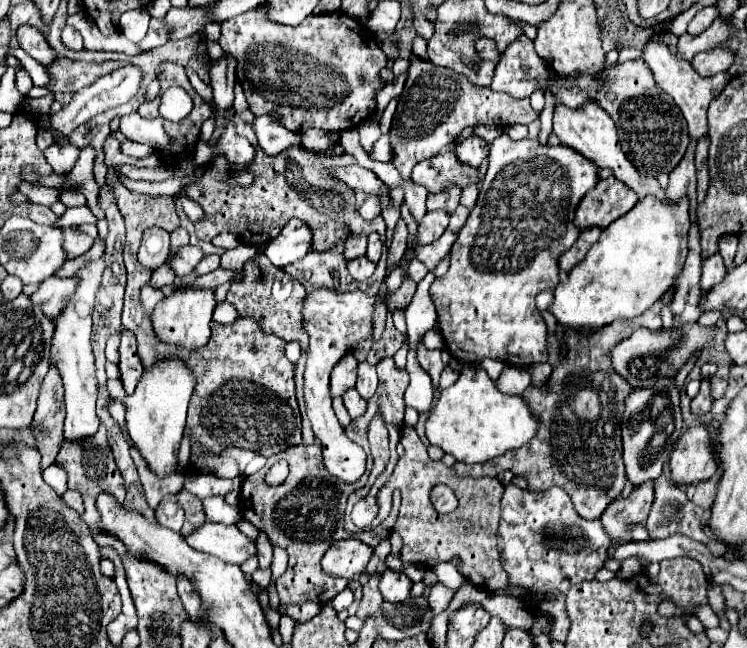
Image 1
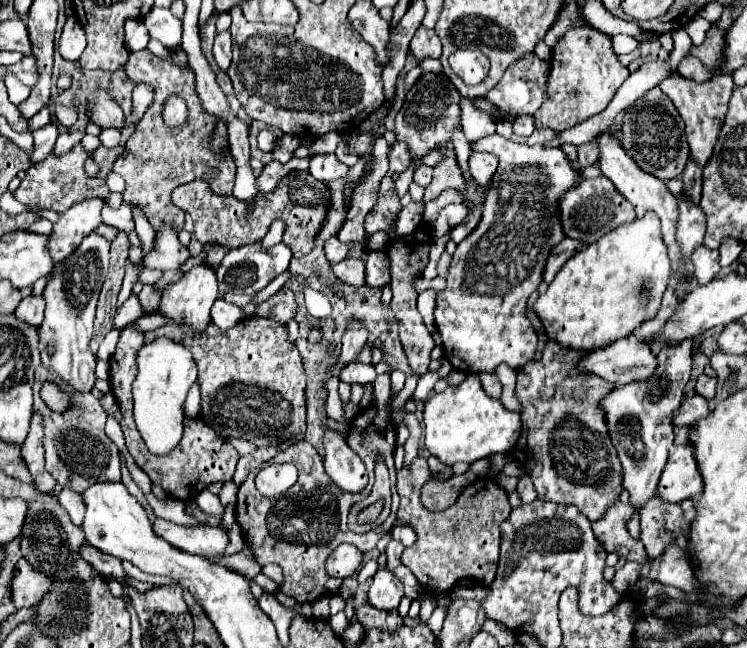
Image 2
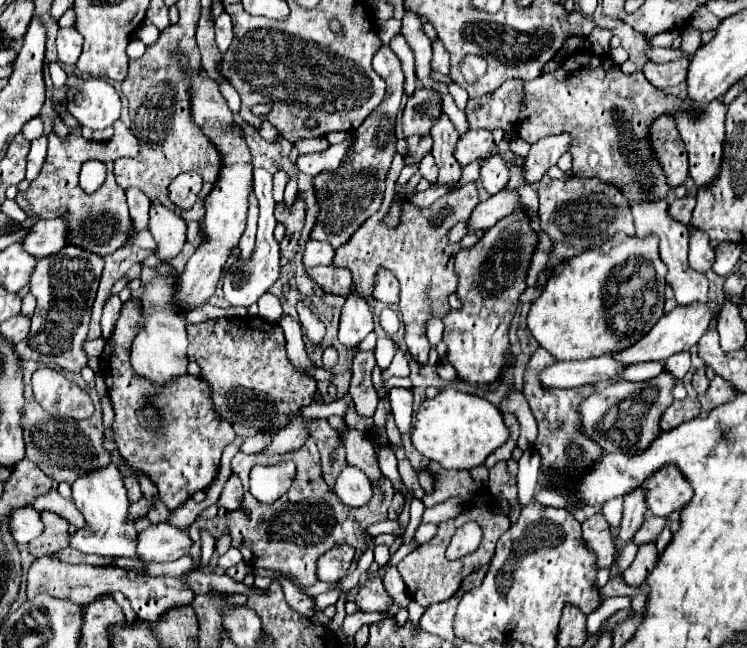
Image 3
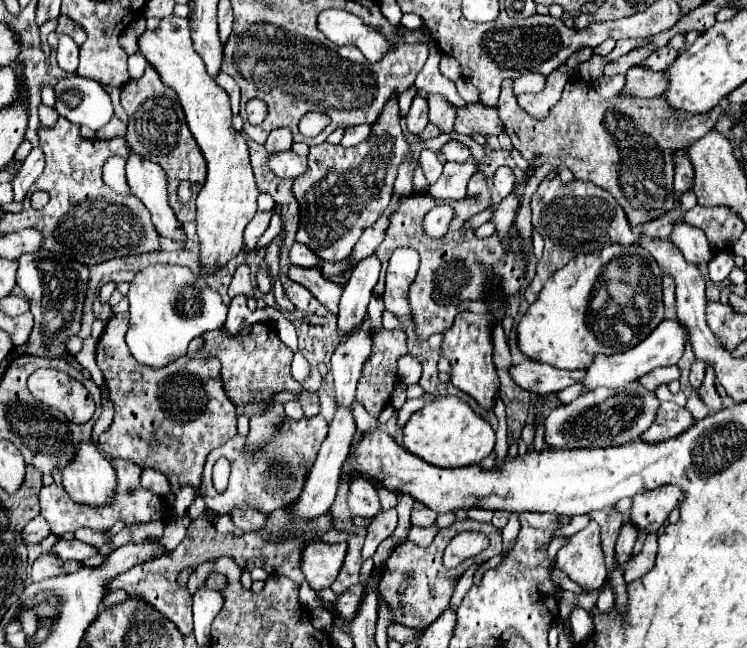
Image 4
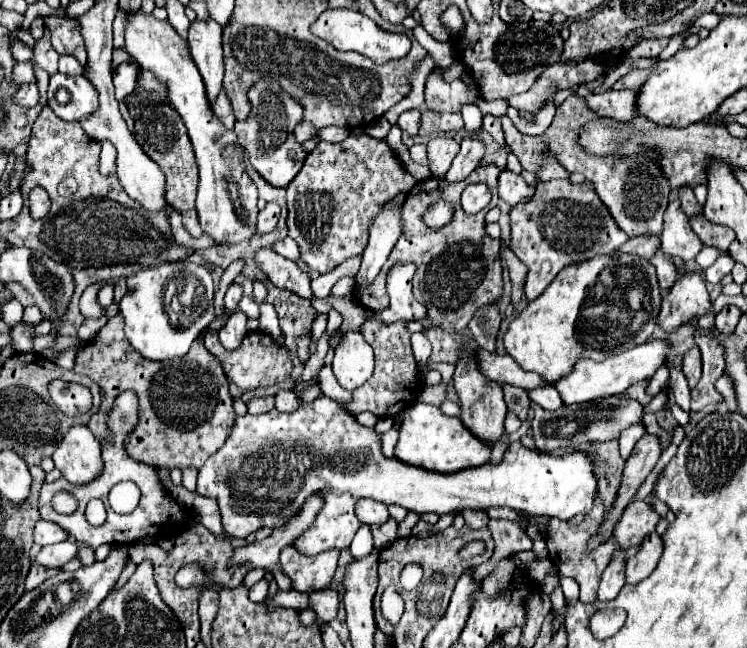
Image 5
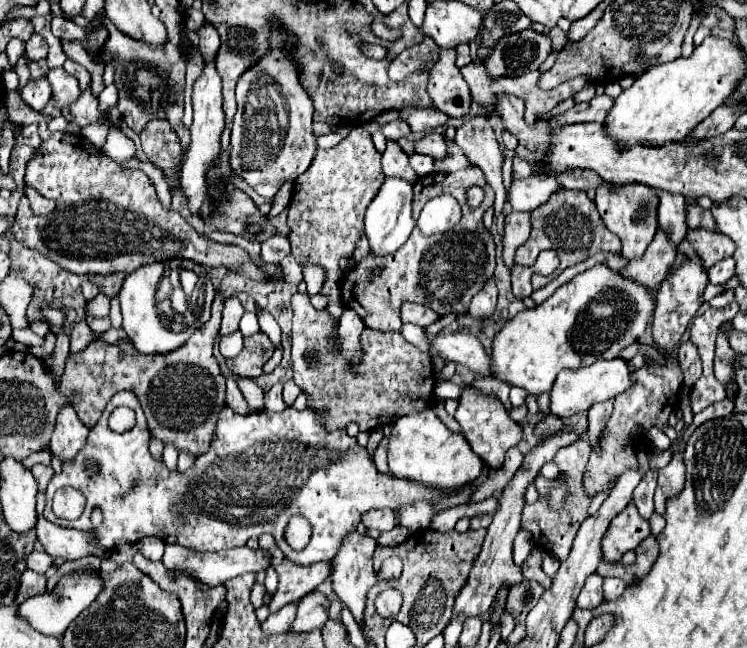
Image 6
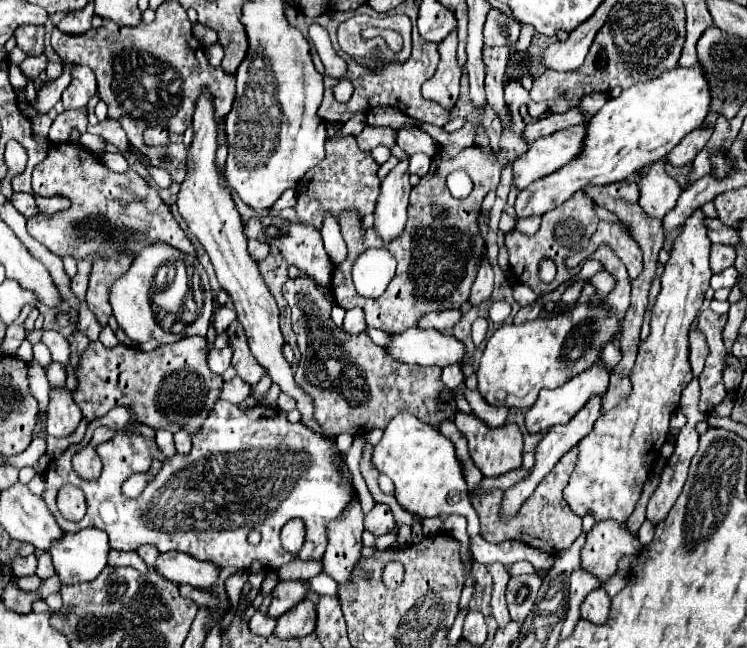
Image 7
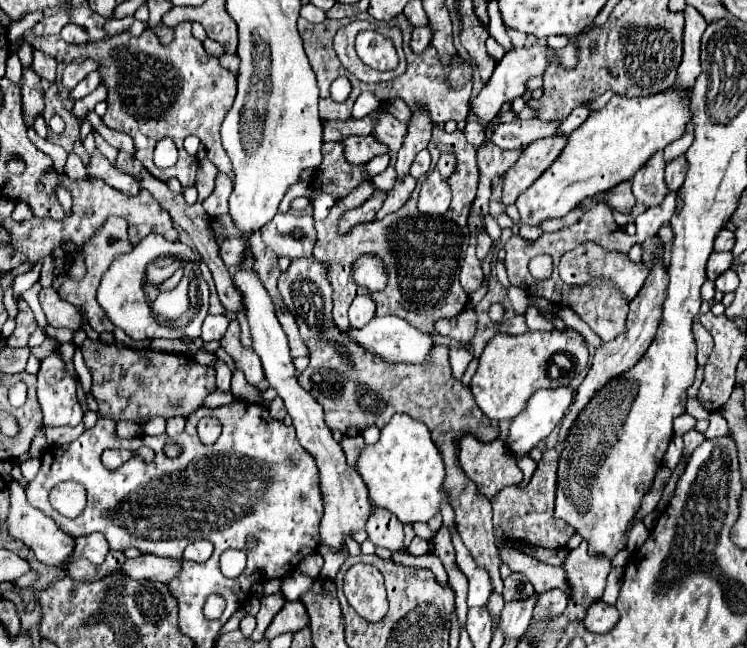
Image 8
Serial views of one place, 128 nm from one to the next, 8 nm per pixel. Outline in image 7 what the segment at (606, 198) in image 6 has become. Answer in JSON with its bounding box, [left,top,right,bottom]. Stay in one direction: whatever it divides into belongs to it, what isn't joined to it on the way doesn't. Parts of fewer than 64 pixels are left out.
[564,222,644,280]

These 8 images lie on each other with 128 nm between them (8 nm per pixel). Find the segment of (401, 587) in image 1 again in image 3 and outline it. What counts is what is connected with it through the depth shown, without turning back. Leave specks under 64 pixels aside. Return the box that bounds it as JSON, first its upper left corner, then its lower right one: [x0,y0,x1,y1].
[354,576,392,612]

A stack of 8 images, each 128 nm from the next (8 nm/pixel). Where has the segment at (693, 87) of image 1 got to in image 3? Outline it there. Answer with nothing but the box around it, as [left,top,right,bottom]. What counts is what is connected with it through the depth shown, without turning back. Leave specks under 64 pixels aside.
[676,100,726,188]

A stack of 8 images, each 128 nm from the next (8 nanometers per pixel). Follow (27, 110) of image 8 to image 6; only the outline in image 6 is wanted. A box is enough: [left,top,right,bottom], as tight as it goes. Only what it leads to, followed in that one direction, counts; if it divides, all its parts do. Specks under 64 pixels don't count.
[26,34,48,62]

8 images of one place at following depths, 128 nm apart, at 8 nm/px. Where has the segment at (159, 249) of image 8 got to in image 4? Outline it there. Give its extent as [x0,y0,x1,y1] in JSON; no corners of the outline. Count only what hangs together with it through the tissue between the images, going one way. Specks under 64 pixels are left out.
[126,264,228,368]

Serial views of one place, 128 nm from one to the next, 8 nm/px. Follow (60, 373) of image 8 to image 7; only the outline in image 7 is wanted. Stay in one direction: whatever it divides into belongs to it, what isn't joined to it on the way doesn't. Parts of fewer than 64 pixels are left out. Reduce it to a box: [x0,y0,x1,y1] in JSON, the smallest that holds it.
[33,342,82,438]

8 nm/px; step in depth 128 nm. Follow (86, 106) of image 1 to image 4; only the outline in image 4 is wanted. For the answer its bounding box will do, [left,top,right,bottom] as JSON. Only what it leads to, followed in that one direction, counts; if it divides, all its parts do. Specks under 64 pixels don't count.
[12,148,44,202]

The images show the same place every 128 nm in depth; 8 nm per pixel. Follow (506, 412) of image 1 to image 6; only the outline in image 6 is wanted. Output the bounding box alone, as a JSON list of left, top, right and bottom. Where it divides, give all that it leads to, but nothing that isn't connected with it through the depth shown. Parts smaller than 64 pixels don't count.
[388,410,484,492]

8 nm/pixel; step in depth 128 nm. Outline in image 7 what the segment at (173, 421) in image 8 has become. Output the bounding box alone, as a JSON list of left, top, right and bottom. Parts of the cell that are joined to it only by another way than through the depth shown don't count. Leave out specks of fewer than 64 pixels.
[174,430,190,454]

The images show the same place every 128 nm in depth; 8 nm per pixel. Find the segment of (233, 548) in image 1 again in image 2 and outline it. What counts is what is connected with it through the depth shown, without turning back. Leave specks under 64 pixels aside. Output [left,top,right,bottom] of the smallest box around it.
[96,390,228,558]

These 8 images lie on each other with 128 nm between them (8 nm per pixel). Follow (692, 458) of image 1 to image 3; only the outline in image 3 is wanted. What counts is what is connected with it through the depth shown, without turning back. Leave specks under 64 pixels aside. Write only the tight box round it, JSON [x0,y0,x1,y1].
[644,468,692,518]

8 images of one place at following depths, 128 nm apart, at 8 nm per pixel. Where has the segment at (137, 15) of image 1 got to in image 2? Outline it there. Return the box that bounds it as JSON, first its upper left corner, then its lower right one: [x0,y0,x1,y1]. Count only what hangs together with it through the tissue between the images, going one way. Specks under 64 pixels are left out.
[126,20,150,50]

